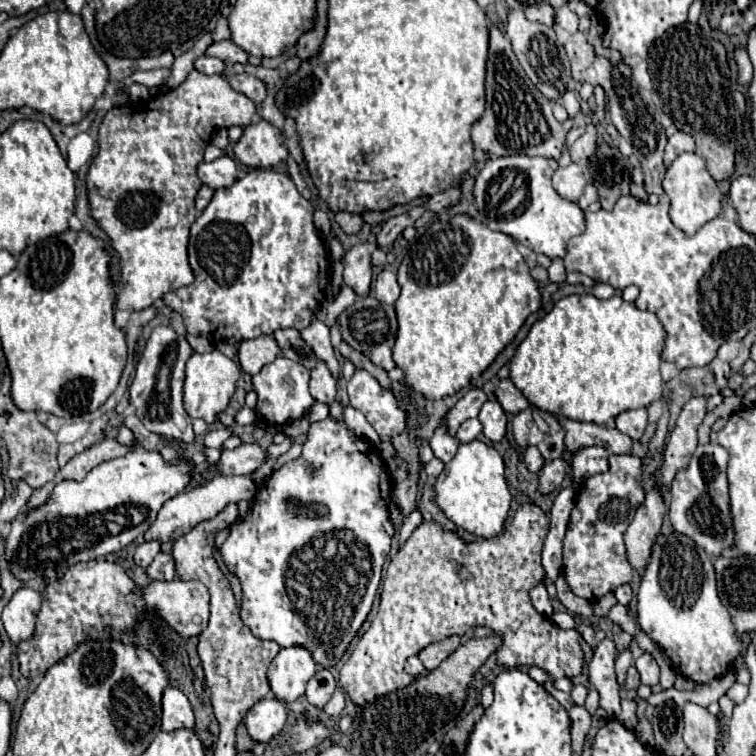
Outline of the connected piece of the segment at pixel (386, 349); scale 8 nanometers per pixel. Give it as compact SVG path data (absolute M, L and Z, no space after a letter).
M369 295L357 297L355 303L339 315L337 323L341 327L343 339L351 347L355 347L363 355L367 355L375 365L383 367L385 371L395 369L395 361L393 361L391 353L393 353L393 345L397 339L397 315L395 315L395 309L391 305L379 303L375 297L369 297Z

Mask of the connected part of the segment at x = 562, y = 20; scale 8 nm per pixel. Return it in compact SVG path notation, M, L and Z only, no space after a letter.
M561 7L557 11L557 17L559 17L559 25L563 29L567 29L569 33L577 33L577 29L579 29L579 17L573 11L569 11L567 7Z

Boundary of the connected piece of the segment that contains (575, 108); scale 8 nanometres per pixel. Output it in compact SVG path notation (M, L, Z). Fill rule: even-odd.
M573 91L565 93L565 97L563 97L563 105L565 105L569 117L575 117L575 115L581 111L581 109L579 109L579 101L577 101L577 97L575 97Z

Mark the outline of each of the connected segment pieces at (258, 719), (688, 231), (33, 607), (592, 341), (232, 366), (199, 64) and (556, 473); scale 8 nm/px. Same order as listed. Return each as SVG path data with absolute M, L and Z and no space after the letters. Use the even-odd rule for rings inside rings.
M275 697L253 705L245 717L247 733L257 743L269 743L281 735L287 719L287 707Z
M681 153L673 165L667 169L665 179L663 179L663 189L671 199L671 207L669 207L669 217L675 223L675 227L679 227L687 237L695 235L707 221L715 219L721 213L721 191L715 183L715 179L711 177L711 173L705 167L705 161L701 157L697 157L695 153Z
M25 587L19 589L9 601L9 605L3 609L3 625L9 639L15 645L29 641L33 637L39 607L41 607L41 595L35 589Z
M569 295L531 327L509 363L511 381L541 411L609 425L619 413L663 399L659 373L667 333L651 311L639 311L619 295L597 299Z
M213 349L209 353L193 353L193 357L187 361L185 369L185 389L183 389L183 401L185 401L185 411L189 417L201 417L207 423L213 423L219 413L223 413L235 393L237 381L241 377L241 369L237 363L223 355L219 349Z
M201 55L195 59L195 69L205 73L205 75L213 75L213 73L221 73L223 71L223 61L217 59L217 57L207 57L207 55Z
M555 459L555 461L547 463L539 473L539 493L551 495L555 489L559 489L567 475L567 467L569 465L563 459Z

